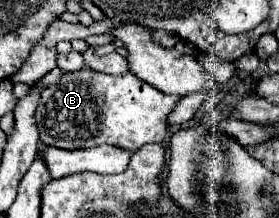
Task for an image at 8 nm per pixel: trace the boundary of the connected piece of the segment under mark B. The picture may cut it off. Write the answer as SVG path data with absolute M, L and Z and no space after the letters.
M89 68L67 72L41 94L41 104L37 106L41 142L63 150L85 150L99 144L139 150L143 144L163 142L167 134L165 120L179 98L181 96L159 92L133 74L107 76Z

